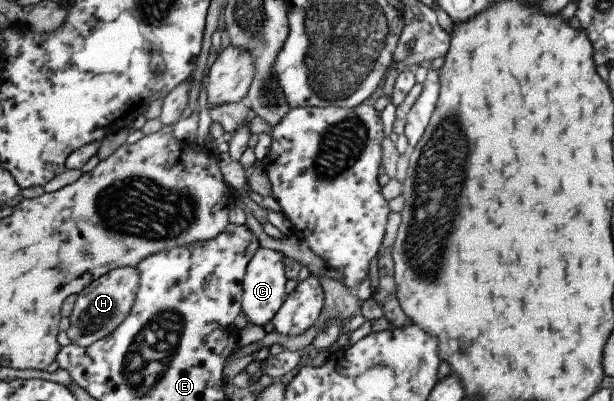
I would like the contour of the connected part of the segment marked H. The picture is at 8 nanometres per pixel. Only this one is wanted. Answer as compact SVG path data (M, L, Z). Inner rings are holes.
M119 267L94 280L83 292L78 294L73 311L69 316L70 327L67 330L71 342L82 347L91 347L121 326L134 306L136 292L140 284L140 274L135 267Z

